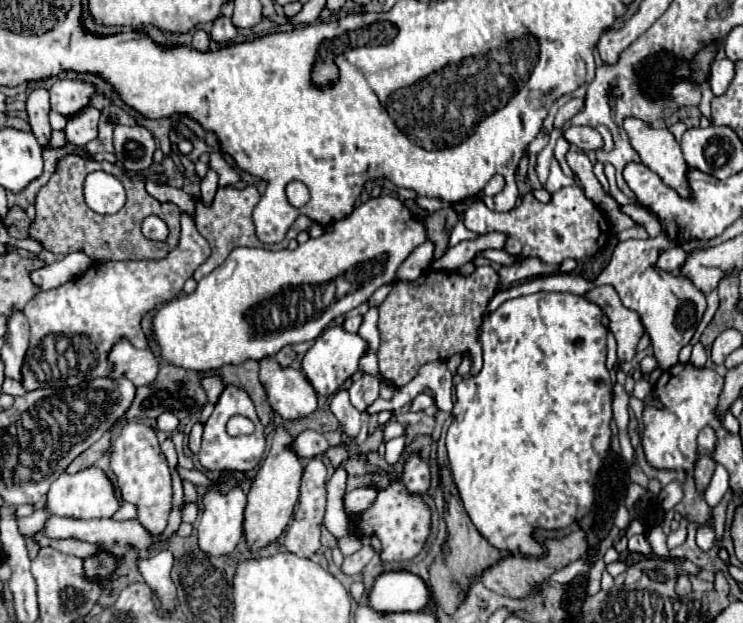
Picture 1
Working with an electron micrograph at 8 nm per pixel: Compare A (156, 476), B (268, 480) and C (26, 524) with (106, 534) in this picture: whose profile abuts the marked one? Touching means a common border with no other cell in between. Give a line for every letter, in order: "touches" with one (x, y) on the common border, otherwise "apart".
A: touches (144, 527)
B: apart
C: touches (45, 522)

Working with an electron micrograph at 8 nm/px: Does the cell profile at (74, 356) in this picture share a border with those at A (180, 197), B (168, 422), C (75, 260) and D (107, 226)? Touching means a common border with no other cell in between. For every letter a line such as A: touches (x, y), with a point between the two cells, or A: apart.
A: touches (189, 214)
B: apart
C: touches (68, 280)
D: touches (149, 260)

